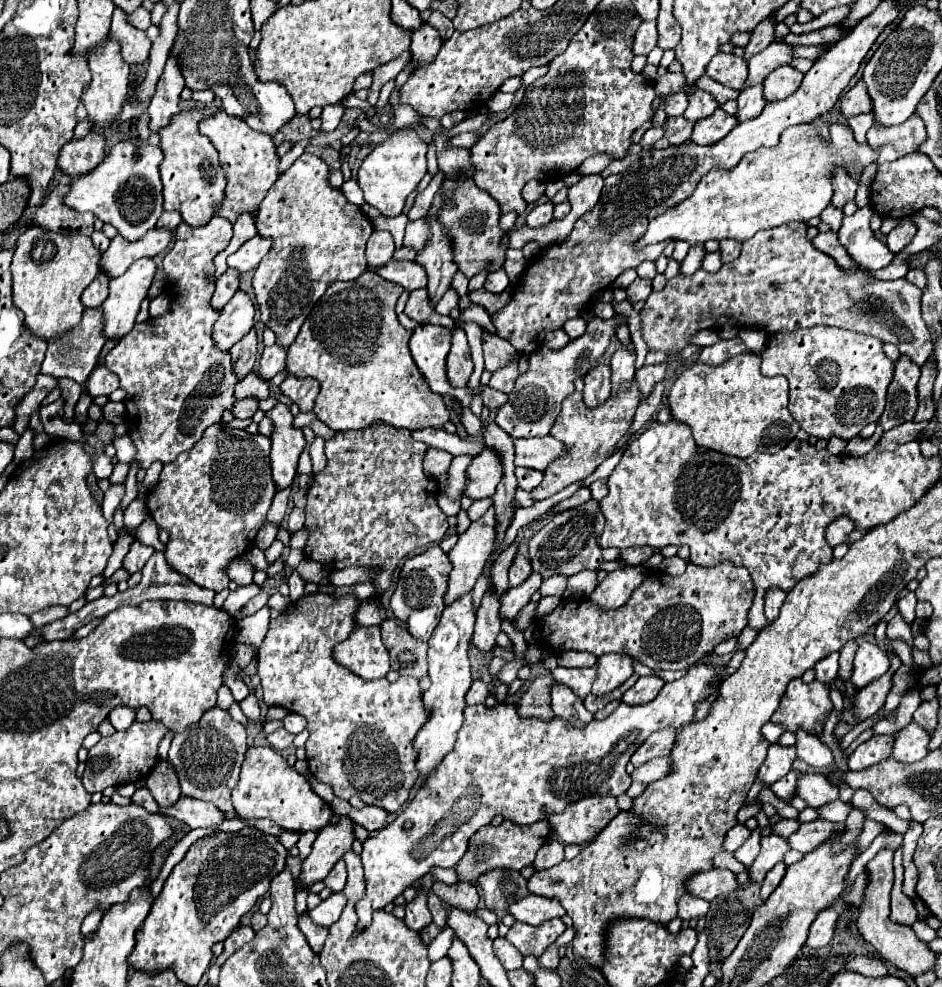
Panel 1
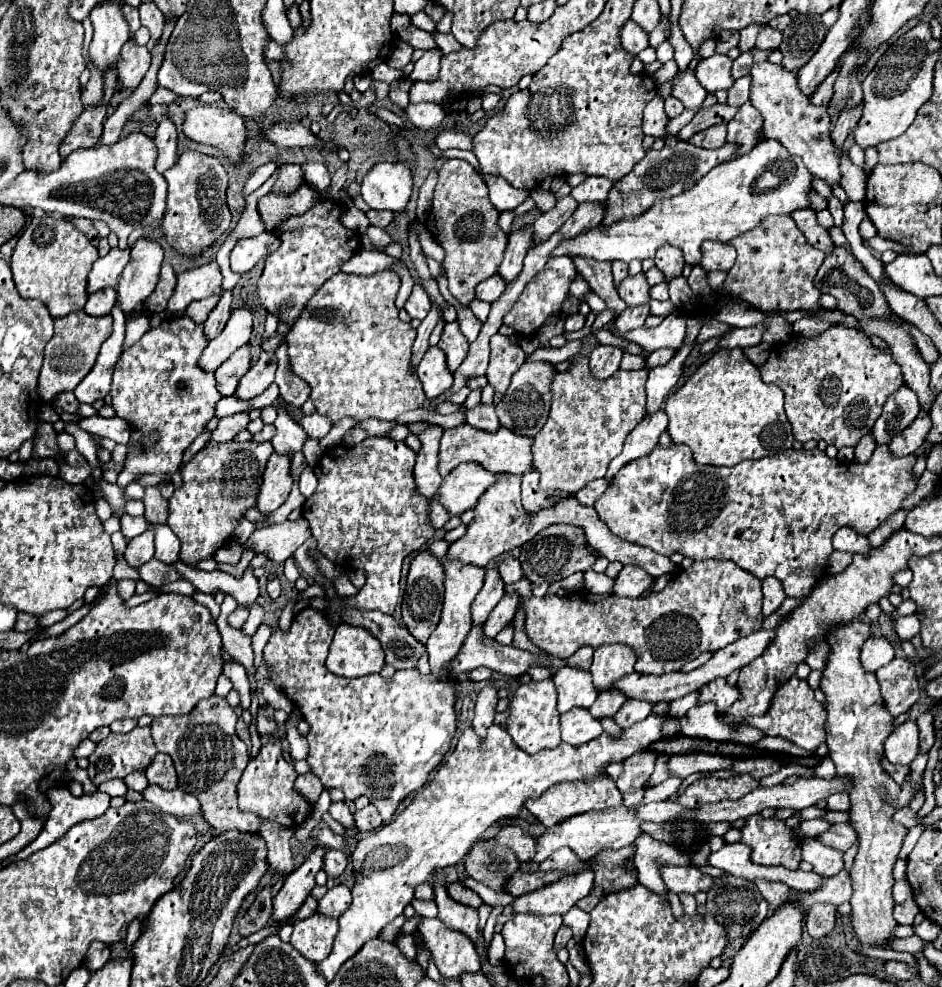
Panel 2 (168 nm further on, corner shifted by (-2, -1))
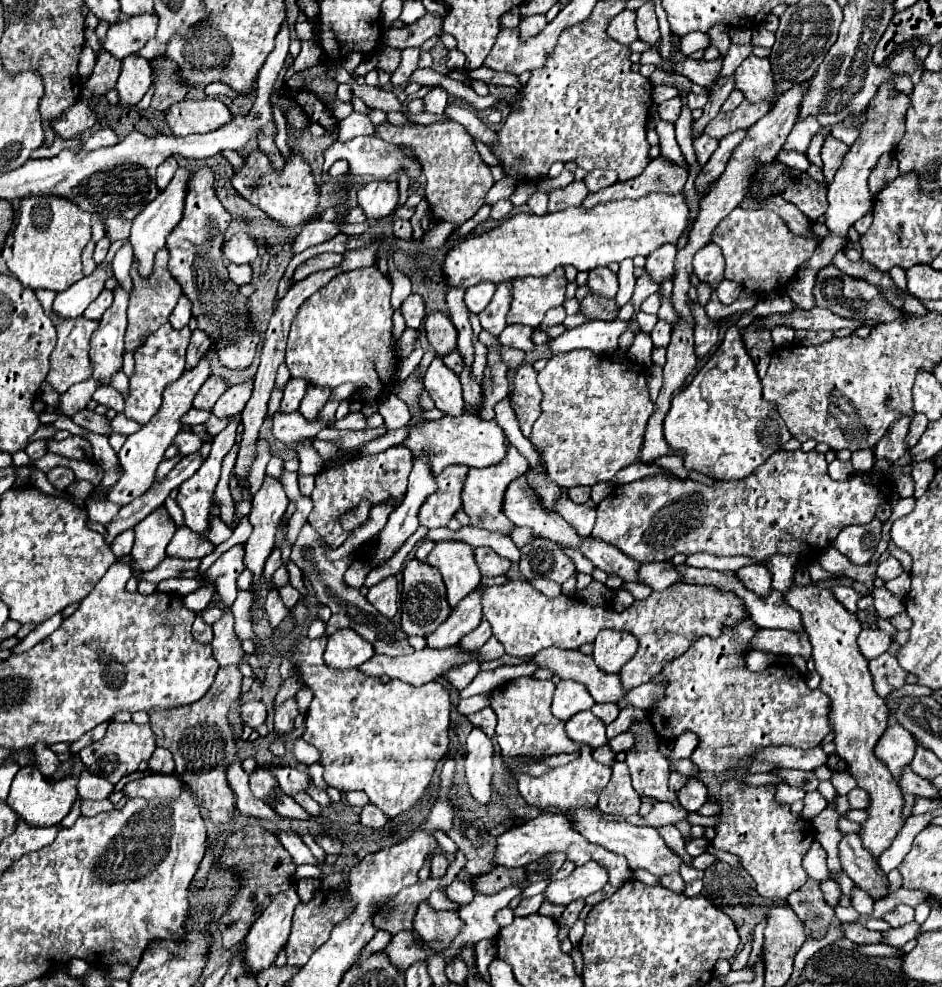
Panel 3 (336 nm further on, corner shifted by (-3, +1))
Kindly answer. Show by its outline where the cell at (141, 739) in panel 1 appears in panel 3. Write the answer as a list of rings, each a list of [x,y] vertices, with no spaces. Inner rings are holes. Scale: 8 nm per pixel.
[[[110,722],[106,736],[102,740],[92,742],[86,748],[82,748],[78,756],[92,774],[96,774],[96,776],[100,776],[112,784],[118,784],[124,776],[136,772],[138,764],[142,760],[148,760],[152,756],[154,748],[156,748],[156,742],[154,742],[154,732],[150,730],[150,724],[138,726],[134,722],[126,722],[126,724]]]

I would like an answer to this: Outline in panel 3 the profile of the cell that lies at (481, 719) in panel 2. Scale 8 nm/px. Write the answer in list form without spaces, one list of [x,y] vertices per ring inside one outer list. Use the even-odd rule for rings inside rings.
[[[474,728],[466,740],[466,780],[470,796],[484,806],[490,804],[492,798],[492,756],[492,740],[482,730]]]

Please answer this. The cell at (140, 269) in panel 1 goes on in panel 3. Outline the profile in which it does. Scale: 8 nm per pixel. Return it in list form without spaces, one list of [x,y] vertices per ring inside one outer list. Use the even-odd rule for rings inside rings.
[[[178,168],[176,174],[174,174],[174,178],[170,180],[168,188],[166,188],[164,192],[160,192],[154,202],[150,202],[148,206],[144,206],[142,212],[138,212],[138,216],[132,220],[130,242],[132,242],[132,246],[134,246],[134,256],[136,256],[138,262],[140,262],[140,274],[142,274],[142,276],[150,276],[152,266],[154,266],[154,254],[164,248],[166,236],[168,236],[170,230],[174,230],[176,224],[182,220],[184,198],[186,198],[186,192],[188,192],[188,178],[190,178],[190,170]]]

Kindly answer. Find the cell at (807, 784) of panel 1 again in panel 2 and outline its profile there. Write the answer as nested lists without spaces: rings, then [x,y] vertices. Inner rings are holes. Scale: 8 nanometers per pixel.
[[[833,794],[827,798],[827,808],[829,810],[841,810],[841,812],[847,812],[851,808],[851,802],[849,802],[849,796],[847,794]]]

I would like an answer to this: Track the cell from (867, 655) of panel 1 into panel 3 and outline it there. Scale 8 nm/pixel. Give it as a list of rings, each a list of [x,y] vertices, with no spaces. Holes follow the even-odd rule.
[[[864,628],[858,636],[858,646],[860,646],[860,652],[872,660],[872,658],[878,658],[880,654],[884,654],[888,648],[890,648],[892,640],[890,636],[880,630],[880,628]]]

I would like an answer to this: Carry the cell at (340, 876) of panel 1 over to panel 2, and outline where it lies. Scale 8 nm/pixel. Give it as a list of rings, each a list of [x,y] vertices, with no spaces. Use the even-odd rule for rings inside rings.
[[[327,850],[325,864],[323,864],[323,870],[327,872],[327,876],[329,878],[339,878],[345,868],[347,868],[345,854],[343,852],[337,852],[337,850]]]

